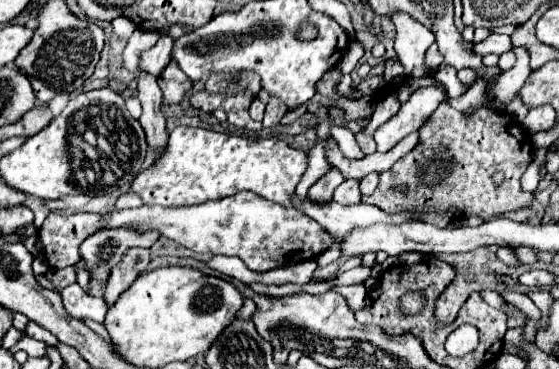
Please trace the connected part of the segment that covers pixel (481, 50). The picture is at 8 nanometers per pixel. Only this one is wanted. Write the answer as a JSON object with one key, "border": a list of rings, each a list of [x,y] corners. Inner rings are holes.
{"border":[[[490,34],[484,42],[474,46],[474,52],[480,56],[486,56],[486,54],[498,54],[500,56],[508,50],[512,50],[512,44],[510,44],[510,38],[506,34]]]}

